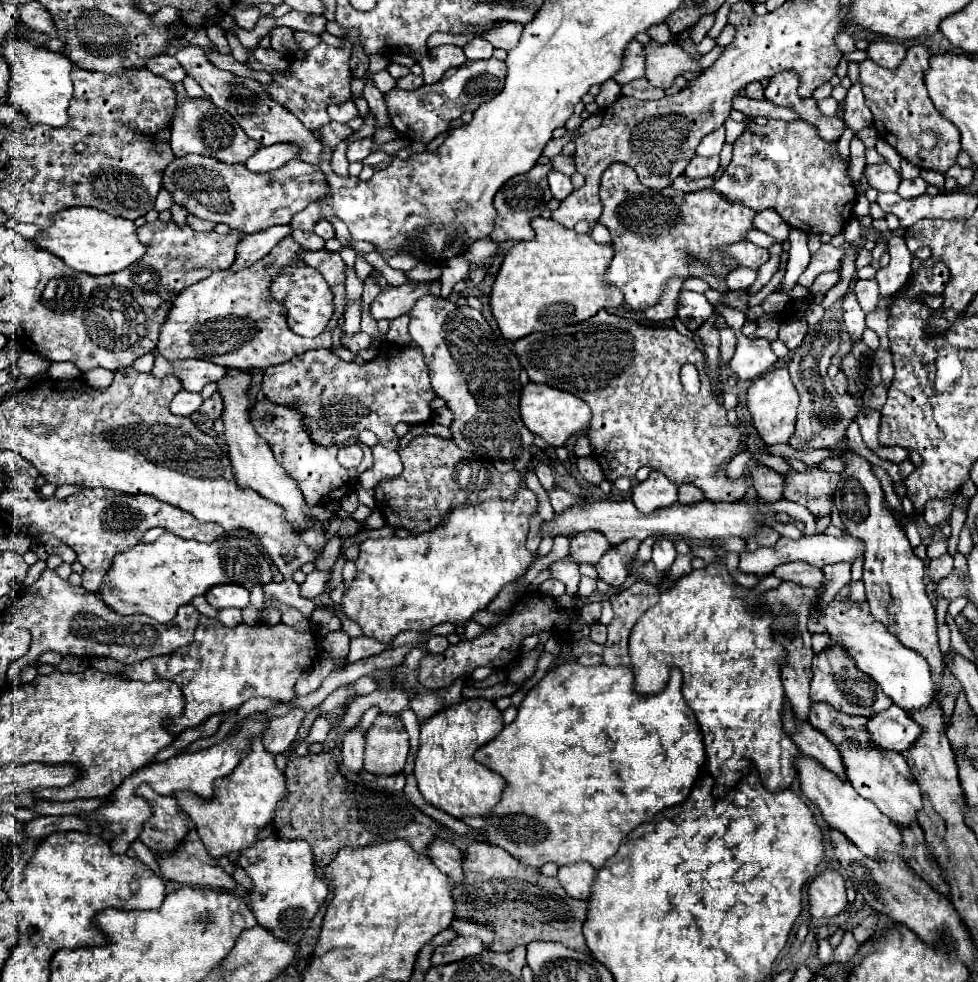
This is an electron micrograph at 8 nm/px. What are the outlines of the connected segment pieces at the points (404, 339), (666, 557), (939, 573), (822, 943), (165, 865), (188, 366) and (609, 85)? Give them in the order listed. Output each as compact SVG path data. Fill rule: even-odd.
M406 314L400 316L400 318L396 318L396 320L392 320L386 338L388 338L392 344L398 344L398 346L406 346L406 344L410 344L408 322L410 322L410 318L408 318Z
M660 538L660 540L654 542L654 546L652 546L652 562L654 562L658 572L666 572L672 566L674 558L676 558L676 550L674 550L672 540Z
M946 552L946 554L934 558L934 560L928 564L928 578L930 578L932 582L936 582L936 578L944 578L944 574L948 574L952 568L954 568L952 556Z
M828 938L818 941L818 958L824 965L828 965L834 961L834 950L828 942Z
M190 830L184 840L184 850L180 854L172 854L172 858L156 858L162 874L168 880L188 884L188 886L206 886L216 890L232 892L236 888L236 880L216 864L216 860L204 848L196 830Z
M156 354L152 374L164 376L164 374L176 374L182 380L184 390L200 392L210 382L220 382L226 376L228 368L218 366L214 362L204 360L188 360L188 362L168 362L164 356Z
M610 79L601 85L600 94L596 96L596 104L598 104L600 109L605 110L616 102L620 96L620 85L613 79Z

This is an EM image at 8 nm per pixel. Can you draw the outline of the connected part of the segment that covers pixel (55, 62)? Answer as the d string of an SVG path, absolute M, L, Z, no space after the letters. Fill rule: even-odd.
M12 38L6 42L6 60L10 66L10 92L8 102L16 106L28 124L46 124L62 128L68 122L68 106L72 100L72 62L64 54Z

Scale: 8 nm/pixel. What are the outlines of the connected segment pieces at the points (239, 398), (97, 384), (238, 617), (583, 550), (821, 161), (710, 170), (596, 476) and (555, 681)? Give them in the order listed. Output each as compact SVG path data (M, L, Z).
M232 370L232 374L228 374L228 378L224 378L224 382L218 384L220 394L224 398L224 412L222 412L222 420L224 420L224 436L226 436L226 444L228 444L228 458L232 462L234 468L234 478L236 484L240 488L250 488L254 492L258 492L260 496L268 498L270 502L282 506L286 520L300 530L300 538L304 544L308 544L310 550L318 552L316 560L320 560L322 556L322 546L326 542L326 532L322 528L322 522L312 514L312 506L306 504L298 484L292 480L292 476L276 462L270 446L264 442L264 438L260 438L260 434L256 434L254 426L250 424L250 416L248 416L248 378L244 378L244 372L240 370Z
M94 368L94 370L90 370L90 372L84 372L84 380L86 380L90 386L94 386L94 388L104 388L104 386L108 386L108 384L112 382L112 374L114 374L114 372L110 372L110 370Z
M236 608L220 610L218 620L220 620L224 626L238 626L238 624L242 622L242 612L240 612L240 610L236 610Z
M586 530L586 532L576 534L576 538L574 538L572 544L570 544L570 550L572 550L574 562L596 566L596 564L600 562L602 554L604 554L610 546L612 546L612 544L604 538L602 532L598 532L598 530Z
M802 118L794 122L768 120L764 126L750 120L744 134L734 142L732 162L728 164L726 172L716 180L714 190L728 196L728 200L742 202L756 212L774 208L792 228L798 228L802 232L830 236L836 236L844 230L846 222L852 218L852 208L858 198L850 178L850 158L842 158L838 154L838 144L820 138L816 126Z
M694 156L692 162L686 168L686 176L690 176L690 178L706 178L706 176L716 174L718 166L720 166L720 158L718 156L710 156L710 158Z
M586 456L586 458L578 458L576 460L576 470L580 472L580 476L590 482L590 484L600 484L604 480L604 474L600 470L600 464L594 456Z
M568 662L568 664L560 664L554 670L550 670L522 700L520 708L518 708L518 716L514 718L514 722L510 726L506 726L496 740L488 742L486 746L482 746L480 750L476 750L474 758L476 762L488 766L490 770L502 774L508 782L508 788L502 792L502 800L496 806L496 810L492 812L490 818L486 818L486 826L482 828L488 834L488 842L496 844L504 850L510 850L512 856L520 858L524 864L536 866L540 868L546 862L554 862L558 866L566 866L566 864L574 864L574 862L590 862L594 868L602 868L604 862L616 854L622 838L632 832L634 828L638 828L640 824L650 822L656 814L660 814L662 810L676 806L680 802L684 802L684 798L688 798L692 784L696 782L696 778L702 772L702 766L706 762L706 748L704 748L704 738L700 732L700 726L696 722L694 712L690 710L690 706L686 704L686 700L682 698L682 674L678 668L670 668L670 680L666 684L666 688L662 692L656 694L638 694L634 690L634 674L630 666L616 666L610 668L606 664L598 664L598 666L584 666L580 662Z

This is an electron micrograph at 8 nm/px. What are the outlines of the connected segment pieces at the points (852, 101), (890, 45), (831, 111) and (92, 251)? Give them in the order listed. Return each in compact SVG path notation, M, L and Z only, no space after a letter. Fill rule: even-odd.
M860 82L852 84L852 88L848 90L848 96L844 100L844 122L854 132L872 124L872 112L864 104L864 94L862 94Z
M872 42L868 48L868 58L884 68L896 68L906 56L906 46L900 42Z
M830 96L830 98L820 100L820 102L818 102L818 108L820 108L820 112L822 112L824 116L836 116L836 112L838 112L838 102Z
M68 208L52 218L48 230L40 230L34 238L38 246L56 254L66 266L86 274L112 274L128 268L146 254L146 246L138 240L136 224L112 216L98 208Z

